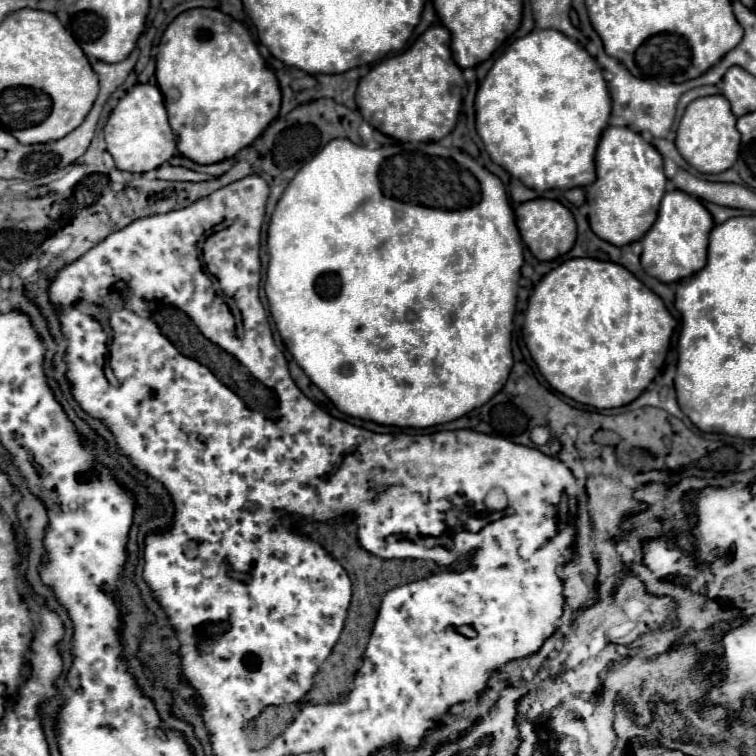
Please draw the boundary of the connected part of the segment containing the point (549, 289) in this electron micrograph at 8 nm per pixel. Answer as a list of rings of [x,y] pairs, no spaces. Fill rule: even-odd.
[[[582,257],[564,261],[540,279],[528,299],[522,337],[540,373],[556,391],[596,409],[612,409],[632,403],[662,371],[677,325],[662,299],[628,269],[612,261]]]

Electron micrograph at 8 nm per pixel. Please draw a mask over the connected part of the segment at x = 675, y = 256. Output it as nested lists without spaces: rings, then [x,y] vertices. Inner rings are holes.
[[[684,191],[666,193],[660,203],[656,223],[642,239],[640,261],[644,271],[662,283],[674,283],[700,271],[706,265],[706,247],[712,227],[712,215],[696,197]]]

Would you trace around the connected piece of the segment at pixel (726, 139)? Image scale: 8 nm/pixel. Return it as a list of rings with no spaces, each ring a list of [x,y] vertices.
[[[722,95],[700,97],[694,99],[678,125],[676,131],[676,147],[680,155],[698,171],[702,173],[722,173],[730,169],[738,157],[740,147],[740,133],[736,129],[736,117],[730,111],[730,103]]]

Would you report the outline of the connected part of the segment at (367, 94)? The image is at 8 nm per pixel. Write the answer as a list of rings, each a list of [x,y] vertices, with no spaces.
[[[434,25],[408,51],[372,66],[368,75],[360,79],[356,103],[362,117],[388,137],[414,143],[440,141],[454,129],[465,95],[453,95],[450,92],[453,86],[465,89],[463,72],[452,56],[450,32],[442,25]]]

